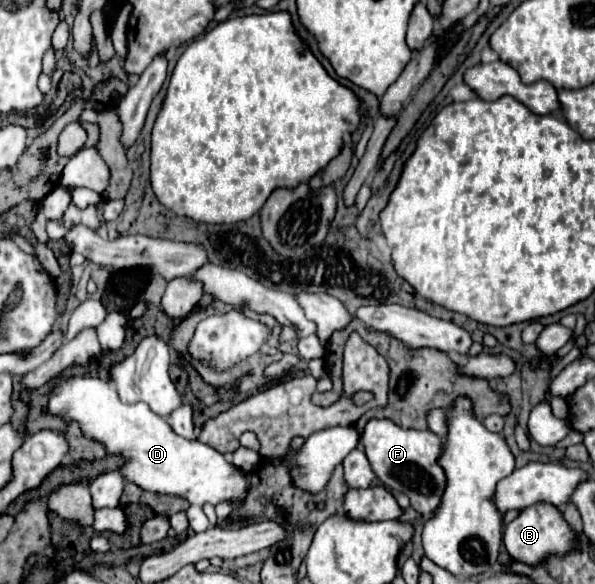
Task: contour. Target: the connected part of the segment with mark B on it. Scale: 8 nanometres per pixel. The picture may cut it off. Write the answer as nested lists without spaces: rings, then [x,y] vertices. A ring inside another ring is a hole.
[[[535,504],[535,506],[521,510],[521,514],[513,522],[507,524],[505,534],[503,534],[503,542],[505,542],[511,558],[527,562],[531,566],[541,564],[551,554],[561,556],[563,552],[577,548],[575,532],[571,532],[569,524],[563,520],[563,514],[557,508],[551,508],[551,504]]]

